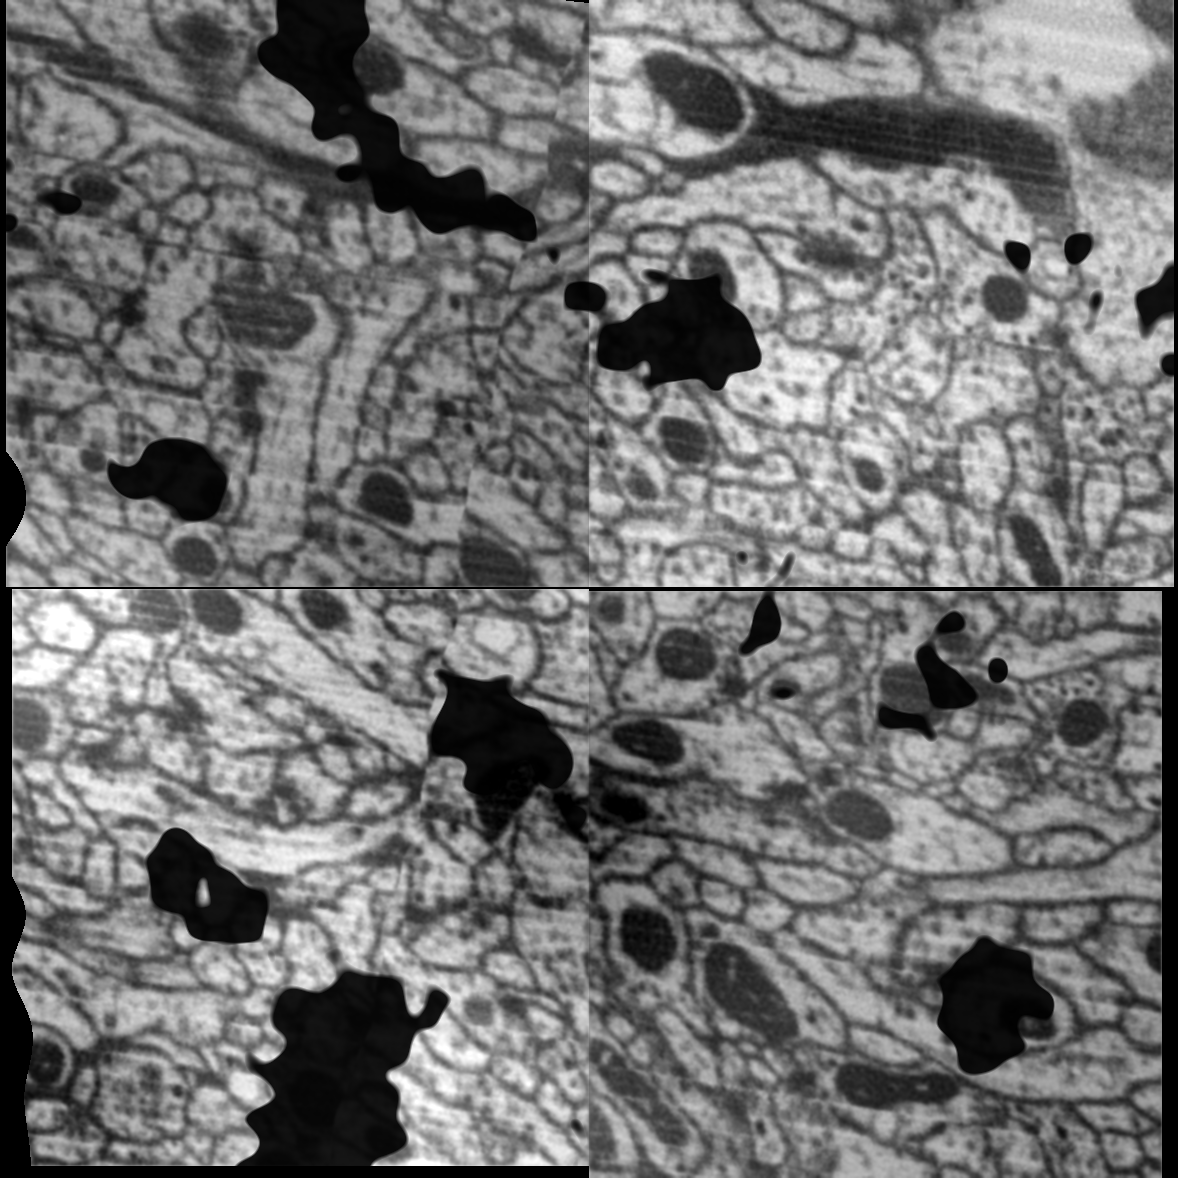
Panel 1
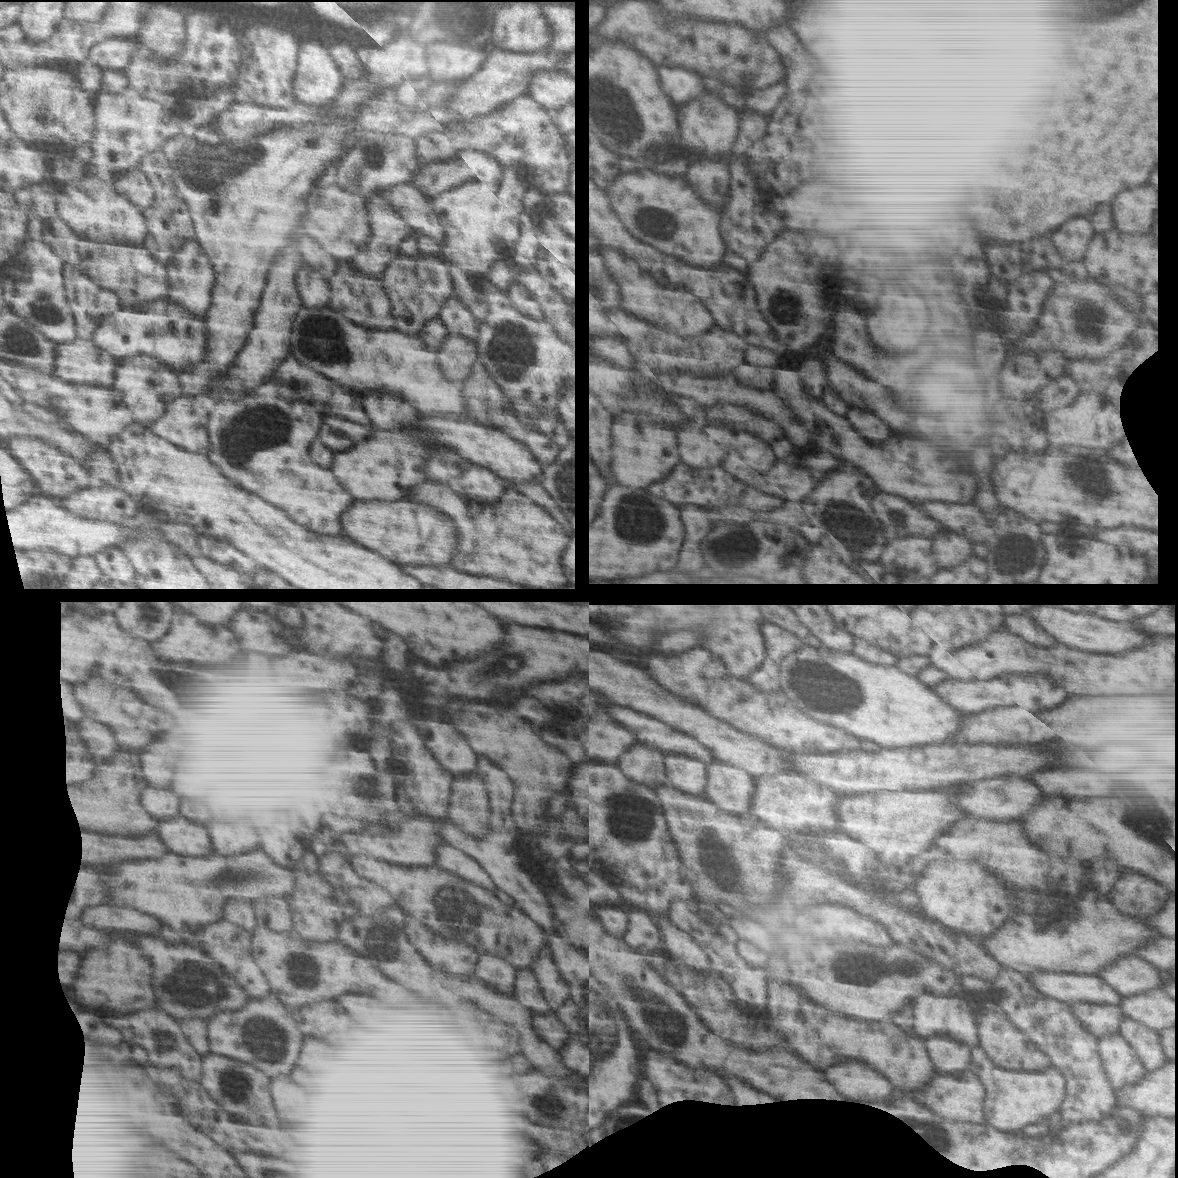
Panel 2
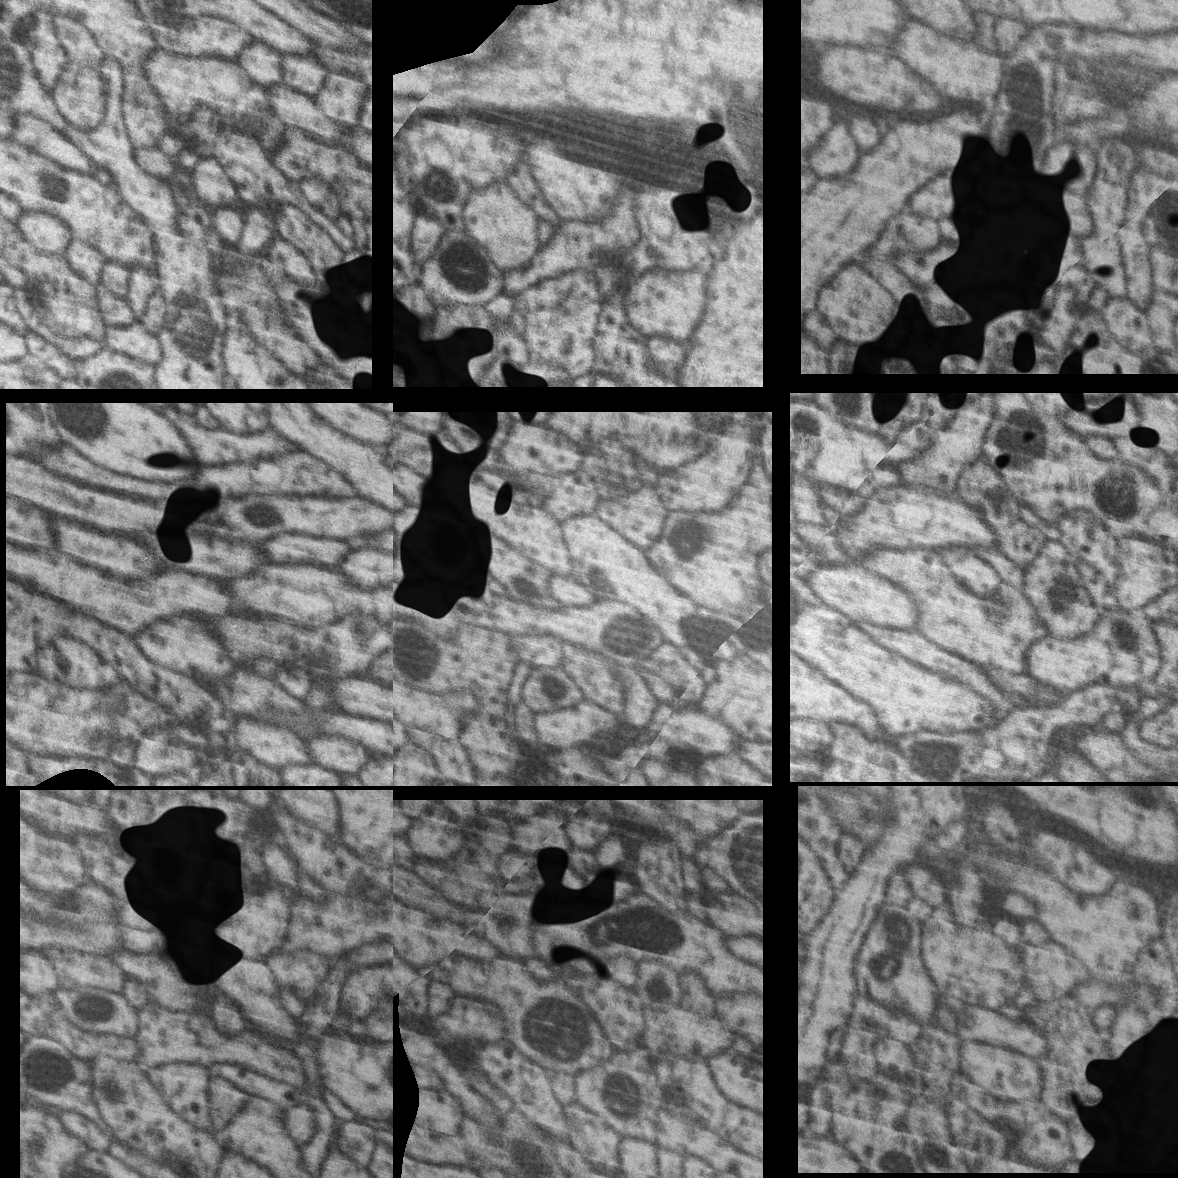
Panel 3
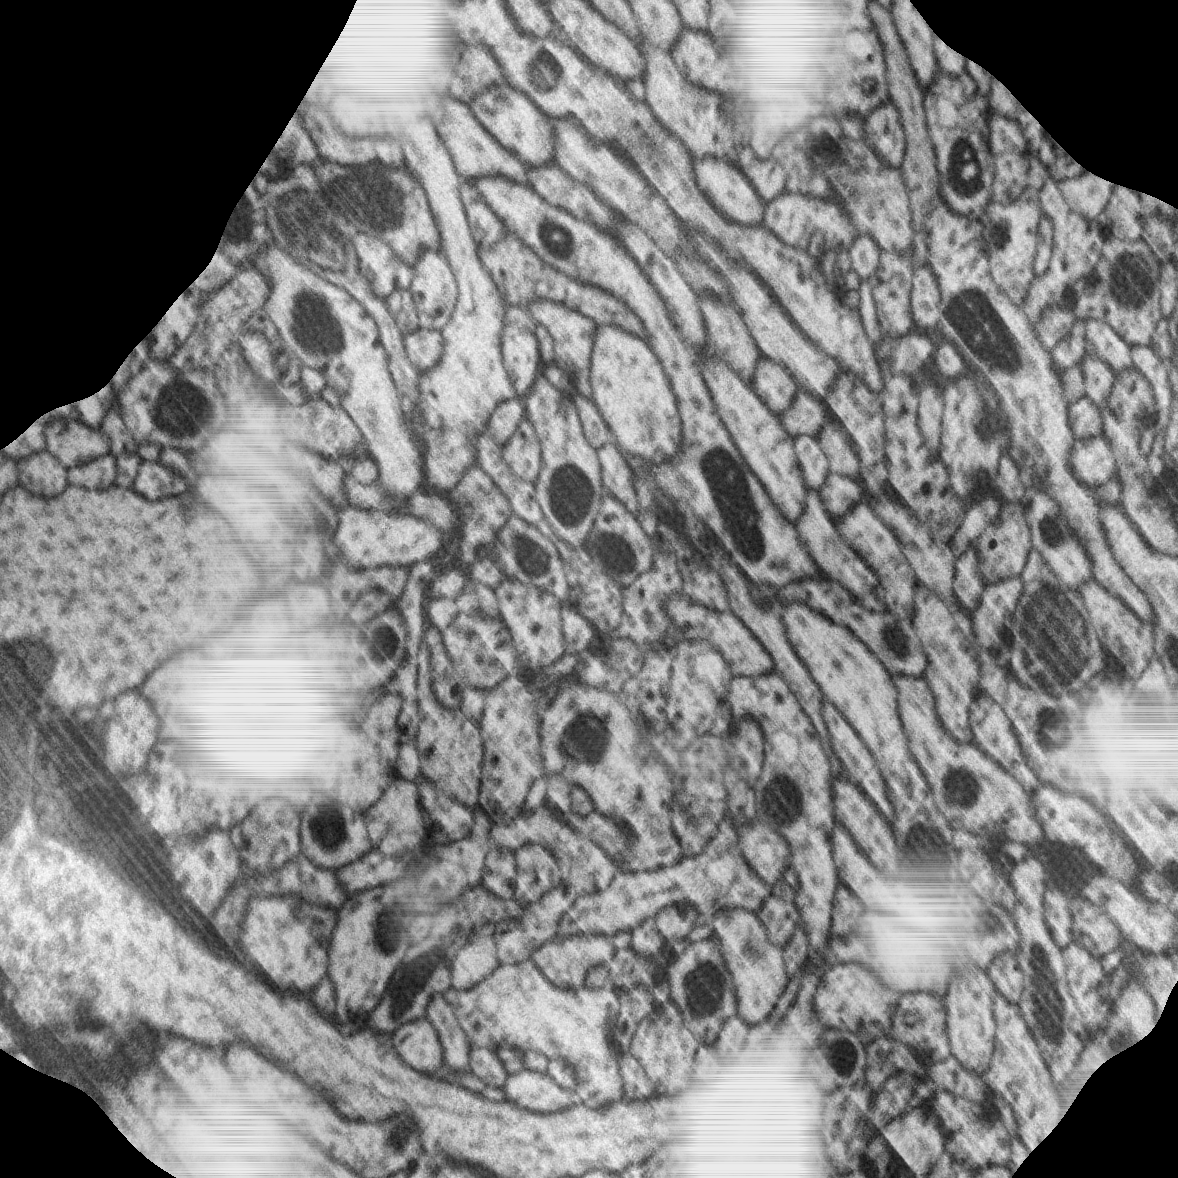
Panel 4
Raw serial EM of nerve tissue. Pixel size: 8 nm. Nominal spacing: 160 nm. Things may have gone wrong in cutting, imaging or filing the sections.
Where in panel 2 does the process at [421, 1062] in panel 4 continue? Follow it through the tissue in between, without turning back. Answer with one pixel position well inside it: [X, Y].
[522, 27]

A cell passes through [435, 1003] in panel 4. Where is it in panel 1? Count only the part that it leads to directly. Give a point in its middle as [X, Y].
[665, 242]

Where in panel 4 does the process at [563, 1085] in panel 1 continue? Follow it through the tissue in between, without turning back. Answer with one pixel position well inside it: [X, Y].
[1068, 351]

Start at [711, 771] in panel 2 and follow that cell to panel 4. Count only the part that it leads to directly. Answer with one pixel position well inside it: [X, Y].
[804, 415]

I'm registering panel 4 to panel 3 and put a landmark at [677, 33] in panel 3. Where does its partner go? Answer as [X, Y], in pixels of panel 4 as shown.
[15, 897]

